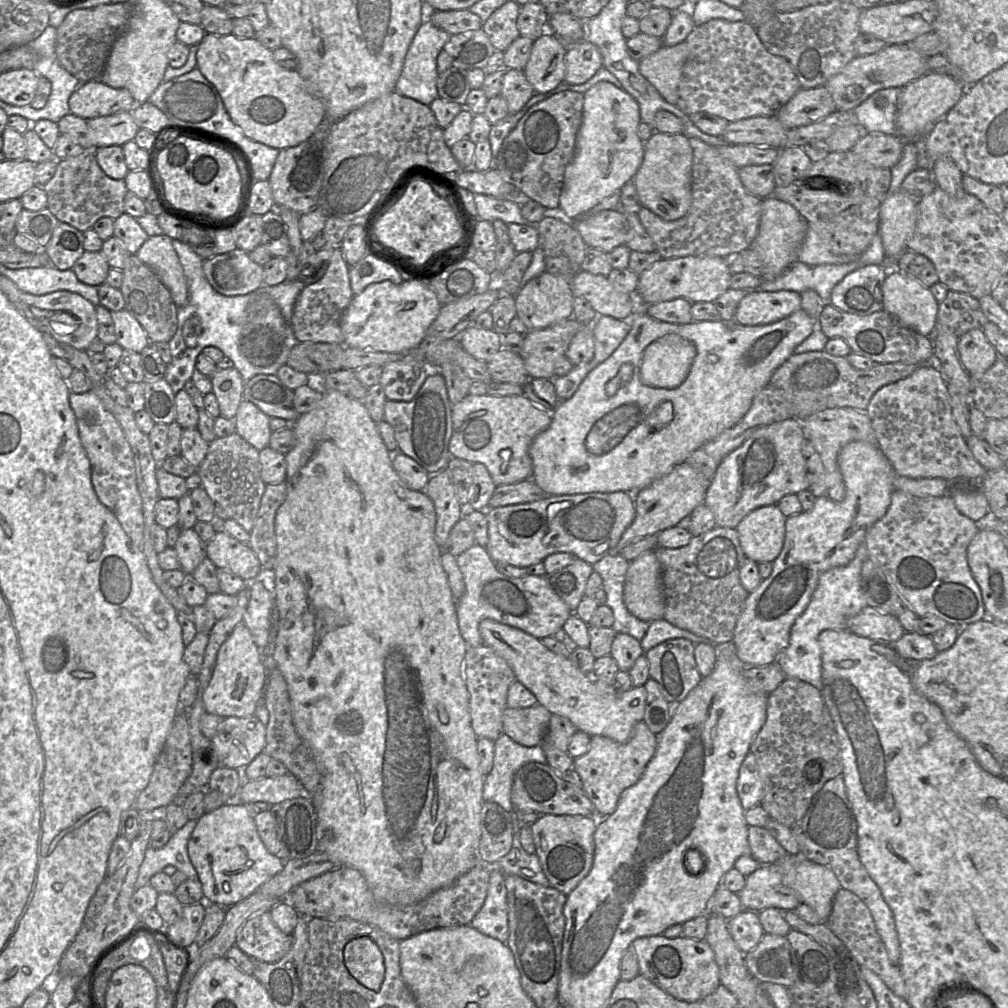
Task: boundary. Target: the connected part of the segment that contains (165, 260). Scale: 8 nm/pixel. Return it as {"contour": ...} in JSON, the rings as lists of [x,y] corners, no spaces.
{"contour":[[[166,234],[149,236],[135,255],[154,270],[170,291],[177,307],[188,304],[187,278],[169,236]]]}

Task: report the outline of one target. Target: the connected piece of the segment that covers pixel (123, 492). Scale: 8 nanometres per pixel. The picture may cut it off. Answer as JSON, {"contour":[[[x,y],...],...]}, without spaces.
{"contour":[[[94,391],[71,392],[69,403],[75,414],[79,437],[91,464],[91,481],[99,501],[116,516],[132,543],[142,549],[144,516],[138,491],[134,454],[115,417],[105,409]]]}

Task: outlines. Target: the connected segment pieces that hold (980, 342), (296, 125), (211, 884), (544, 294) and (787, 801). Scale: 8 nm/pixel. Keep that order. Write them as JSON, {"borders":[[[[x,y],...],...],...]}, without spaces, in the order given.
{"borders":[[[[979,328],[959,337],[957,349],[961,364],[970,375],[986,372],[995,363],[998,355]]],[[[206,33],[198,44],[196,60],[197,68],[219,92],[232,121],[248,138],[256,142],[278,150],[294,147],[310,138],[326,119],[323,102],[307,90],[297,70],[282,67],[275,61],[272,50],[261,44],[255,37],[238,38],[233,33],[228,35]]],[[[241,800],[229,802],[198,819],[188,841],[188,854],[202,884],[204,900],[225,908],[251,896],[285,866],[285,860],[267,850],[249,806]]],[[[544,271],[516,293],[517,317],[528,331],[547,328],[573,317],[574,297],[569,280]]],[[[786,678],[770,695],[765,724],[752,742],[750,751],[755,755],[764,797],[760,805],[769,817],[792,827],[801,820],[813,799],[825,783],[842,775],[843,765],[833,721],[824,704],[820,690],[808,682]]]]}

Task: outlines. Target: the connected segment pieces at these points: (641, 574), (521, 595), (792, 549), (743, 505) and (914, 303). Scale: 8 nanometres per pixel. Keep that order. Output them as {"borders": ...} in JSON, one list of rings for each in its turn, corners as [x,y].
{"borders":[[[[654,550],[642,553],[629,564],[623,600],[627,610],[639,620],[651,623],[664,619],[662,570]]],[[[478,544],[457,556],[456,561],[465,582],[465,592],[456,600],[456,611],[459,630],[468,648],[484,644],[479,632],[479,624],[484,619],[517,628],[541,640],[563,629],[564,623],[573,614],[552,589],[548,575],[508,577],[497,570],[496,562],[486,547]]],[[[864,441],[850,442],[839,451],[837,462],[846,488],[844,500],[836,502],[827,496],[818,497],[811,510],[787,517],[783,548],[772,562],[772,573],[761,581],[756,590],[749,593],[745,601],[732,642],[739,659],[746,667],[765,666],[777,660],[779,654],[788,647],[791,627],[807,608],[820,575],[831,568],[848,565],[859,547],[865,543],[867,530],[881,519],[889,508],[895,490],[893,480],[896,473],[877,445]]],[[[787,419],[758,429],[740,447],[729,453],[718,465],[704,500],[714,514],[716,527],[736,529],[742,519],[753,510],[776,505],[786,495],[808,490],[809,482],[802,454],[805,441],[801,422]]],[[[891,269],[883,282],[883,310],[899,324],[929,336],[933,333],[939,303],[918,280]]]]}

